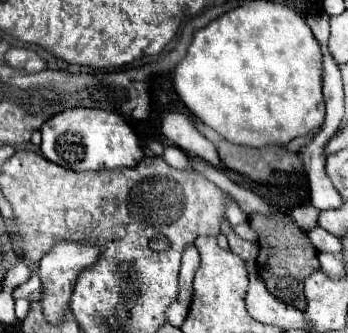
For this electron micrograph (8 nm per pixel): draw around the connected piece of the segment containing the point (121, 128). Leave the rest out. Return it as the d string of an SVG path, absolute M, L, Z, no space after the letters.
M81 107L67 109L51 117L41 127L41 135L43 135L43 143L41 143L43 155L49 161L73 171L89 171L89 169L97 171L101 167L105 169L135 167L145 157L145 151L141 149L141 143L135 137L135 131L129 127L129 123L121 115L113 115L109 111L95 111L95 109L81 109Z

